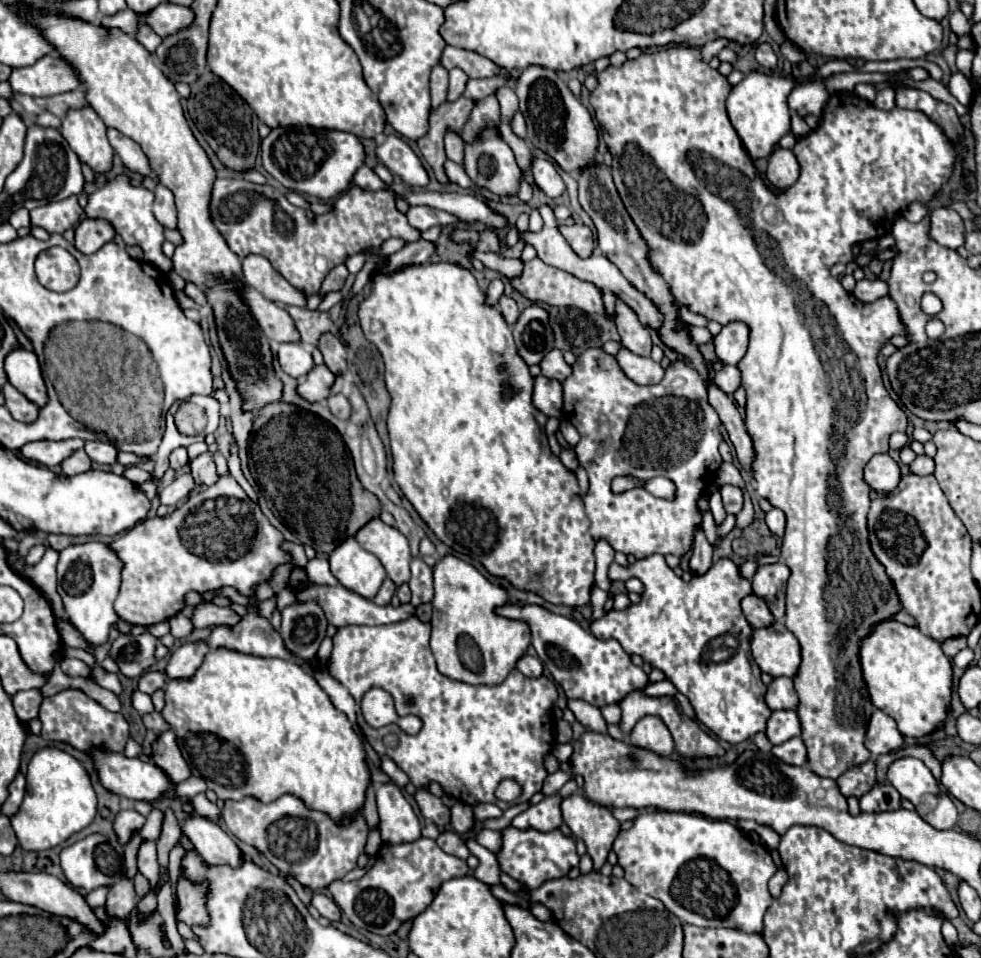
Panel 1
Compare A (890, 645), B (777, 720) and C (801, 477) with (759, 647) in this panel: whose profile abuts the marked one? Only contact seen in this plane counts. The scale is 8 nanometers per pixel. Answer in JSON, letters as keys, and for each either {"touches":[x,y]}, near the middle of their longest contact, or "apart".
{"A":"apart","B":"apart","C":{"touches":[799,646]}}

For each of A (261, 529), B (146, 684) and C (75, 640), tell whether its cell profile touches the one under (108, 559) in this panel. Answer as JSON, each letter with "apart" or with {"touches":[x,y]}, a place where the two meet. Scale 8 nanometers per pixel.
{"A":{"touches":[120,579]},"B":"apart","C":{"touches":[79,633]}}

